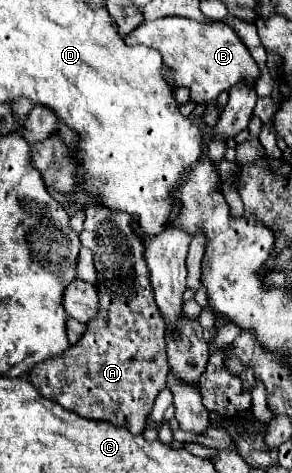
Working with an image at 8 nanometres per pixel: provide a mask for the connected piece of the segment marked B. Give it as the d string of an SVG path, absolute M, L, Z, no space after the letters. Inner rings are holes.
M162 17L162 19L150 21L150 23L142 23L132 35L128 35L126 43L128 45L140 43L140 45L146 45L146 47L160 51L164 65L168 67L166 81L172 87L186 87L190 91L190 101L194 101L196 105L212 103L222 91L228 91L236 83L246 83L246 87L254 87L256 81L260 79L260 69L258 69L256 61L252 59L252 55L248 53L248 49L244 47L244 43L240 41L240 37L228 25L224 25L220 21L196 23L196 21L186 17Z

